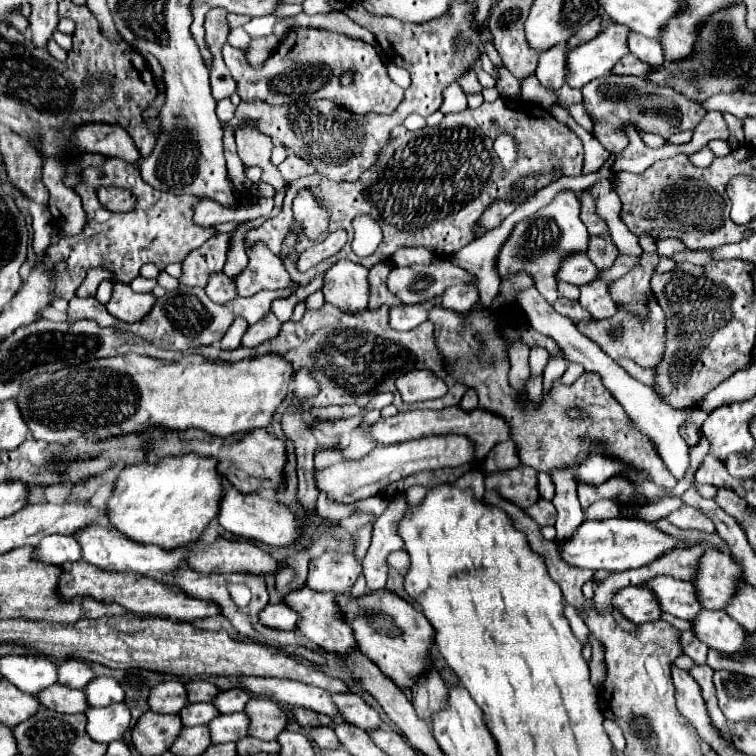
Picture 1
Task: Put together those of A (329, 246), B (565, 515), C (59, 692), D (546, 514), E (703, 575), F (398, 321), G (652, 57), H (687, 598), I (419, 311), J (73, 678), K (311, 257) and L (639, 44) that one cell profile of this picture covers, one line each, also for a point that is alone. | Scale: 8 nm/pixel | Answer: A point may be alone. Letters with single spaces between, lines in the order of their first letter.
A K
B
C
D
E
F I
G L
H
J

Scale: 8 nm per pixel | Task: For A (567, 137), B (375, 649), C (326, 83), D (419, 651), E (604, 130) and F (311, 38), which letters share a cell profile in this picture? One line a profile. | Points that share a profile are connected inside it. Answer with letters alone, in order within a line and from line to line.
A
B D
C F
E

